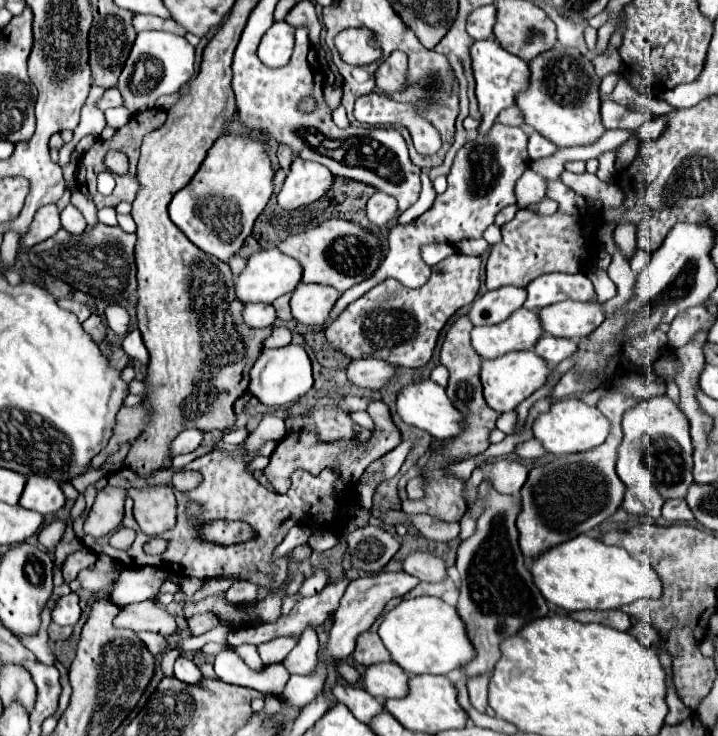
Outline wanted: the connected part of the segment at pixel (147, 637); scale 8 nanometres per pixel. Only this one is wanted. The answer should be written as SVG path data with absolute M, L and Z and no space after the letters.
M138 632L138 638L146 644L146 648L152 654L162 654L164 648L168 646L168 642L160 634L154 634L154 632Z

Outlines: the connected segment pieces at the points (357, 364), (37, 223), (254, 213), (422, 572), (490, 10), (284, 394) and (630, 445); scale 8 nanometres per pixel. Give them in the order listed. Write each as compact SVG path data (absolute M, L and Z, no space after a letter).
M366 358L366 360L352 360L348 364L348 380L354 386L360 388L370 388L370 390L378 390L384 384L388 384L388 380L394 376L394 368L392 364L384 362L384 360L376 360L376 358Z
M48 204L44 208L40 208L32 220L32 224L28 226L28 232L20 238L22 248L32 248L38 242L44 242L46 238L54 236L60 230L60 212L56 208L56 204Z
M224 132L208 150L194 178L174 194L168 208L170 218L192 244L228 262L250 236L256 218L274 194L274 174L264 140Z
M416 550L416 552L408 554L402 562L402 568L404 568L404 572L418 576L420 580L426 580L426 582L440 582L446 578L444 560L430 552Z
M494 4L490 6L480 6L476 10L470 12L468 22L466 22L466 32L474 38L474 40L484 40L492 36L492 26L496 20L496 8Z
M288 344L282 348L264 348L250 372L248 392L266 406L284 406L296 402L312 388L312 364L306 350L300 344Z
M654 396L650 400L640 402L636 408L624 414L624 444L618 452L616 472L624 486L634 486L636 480L636 462L644 462L648 468L654 486L658 488L664 500L670 498L686 498L688 488L694 484L692 478L692 440L690 440L690 424L684 412L668 398L668 396Z

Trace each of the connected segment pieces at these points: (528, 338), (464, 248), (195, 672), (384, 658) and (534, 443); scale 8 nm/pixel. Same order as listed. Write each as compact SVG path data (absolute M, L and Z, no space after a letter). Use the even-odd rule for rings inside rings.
M520 308L496 326L476 326L472 330L472 348L482 358L498 358L514 350L532 350L540 334L536 312Z
M480 238L480 240L462 240L462 242L454 244L456 252L468 254L468 256L480 256L486 248L488 248L488 242L484 238Z
M178 656L174 664L174 676L186 684L196 684L202 678L202 672L192 660L188 660L186 656Z
M382 616L366 630L358 636L356 640L356 648L352 654L352 660L360 666L368 666L368 664L376 664L376 662L390 662L388 650L384 648L380 636L378 636L378 626L382 622Z
M526 440L526 442L520 442L514 450L514 454L518 454L520 458L524 460L530 460L530 458L540 458L544 456L544 448L540 448L540 442L538 440Z

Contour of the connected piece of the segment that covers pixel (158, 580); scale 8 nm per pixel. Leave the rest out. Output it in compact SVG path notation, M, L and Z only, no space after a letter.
M152 566L126 568L120 572L116 582L112 584L110 598L118 606L152 600L164 580L168 580L168 572L154 570Z

